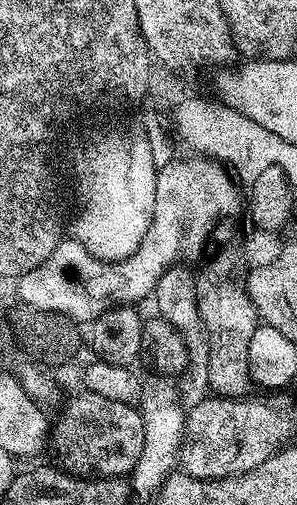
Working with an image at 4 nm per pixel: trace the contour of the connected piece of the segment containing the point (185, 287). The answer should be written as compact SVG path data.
M186 265L170 267L160 277L160 281L156 281L154 286L154 294L152 303L158 306L157 314L164 321L168 321L168 325L172 325L172 329L176 329L176 333L180 333L180 337L184 337L184 345L188 353L188 361L186 369L177 378L178 396L176 396L179 406L185 410L190 410L207 398L209 394L210 383L208 381L208 357L210 356L210 342L208 341L208 333L204 321L200 317L200 309L196 305L196 285L194 284L195 272Z

